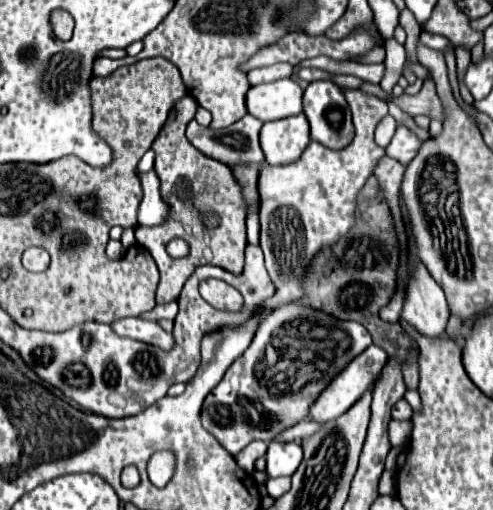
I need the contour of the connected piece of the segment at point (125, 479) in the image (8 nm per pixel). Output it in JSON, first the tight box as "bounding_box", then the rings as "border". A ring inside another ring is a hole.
{"bounding_box":[121,466,140,488],"border":[[[127,466],[121,473],[121,482],[127,488],[136,487],[140,482],[140,475],[135,466]]]}

